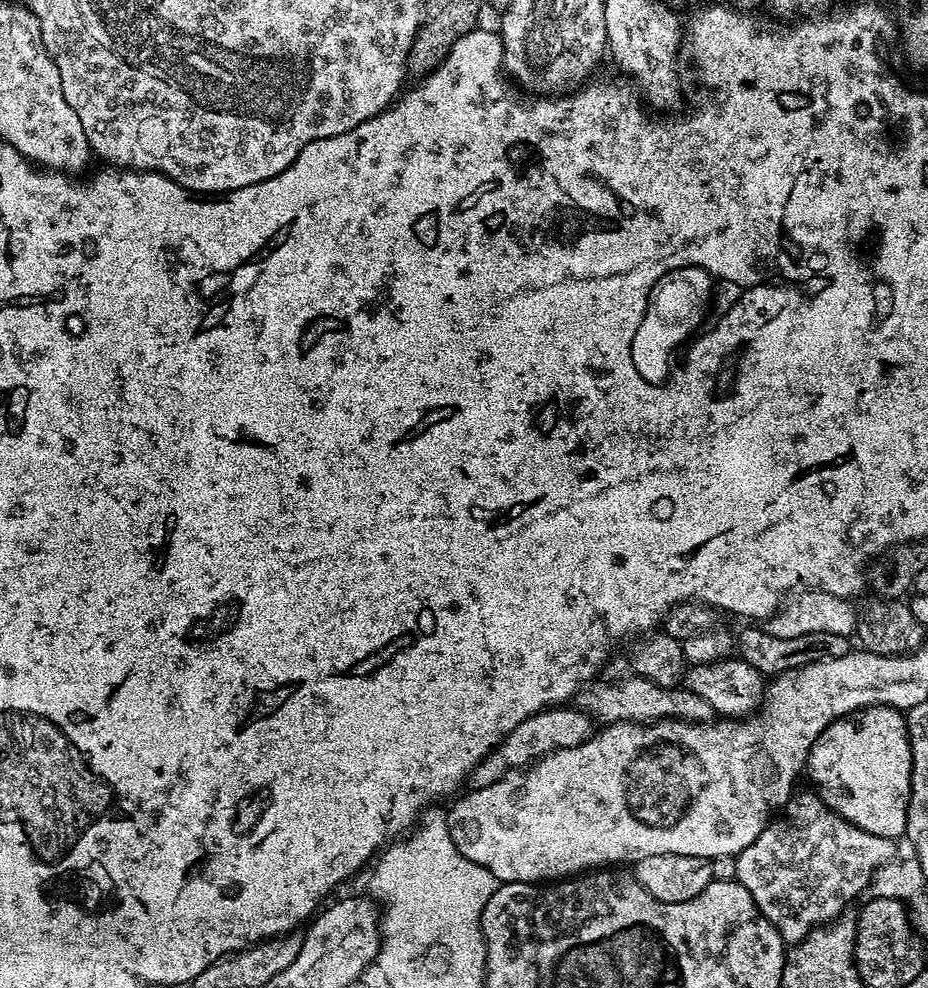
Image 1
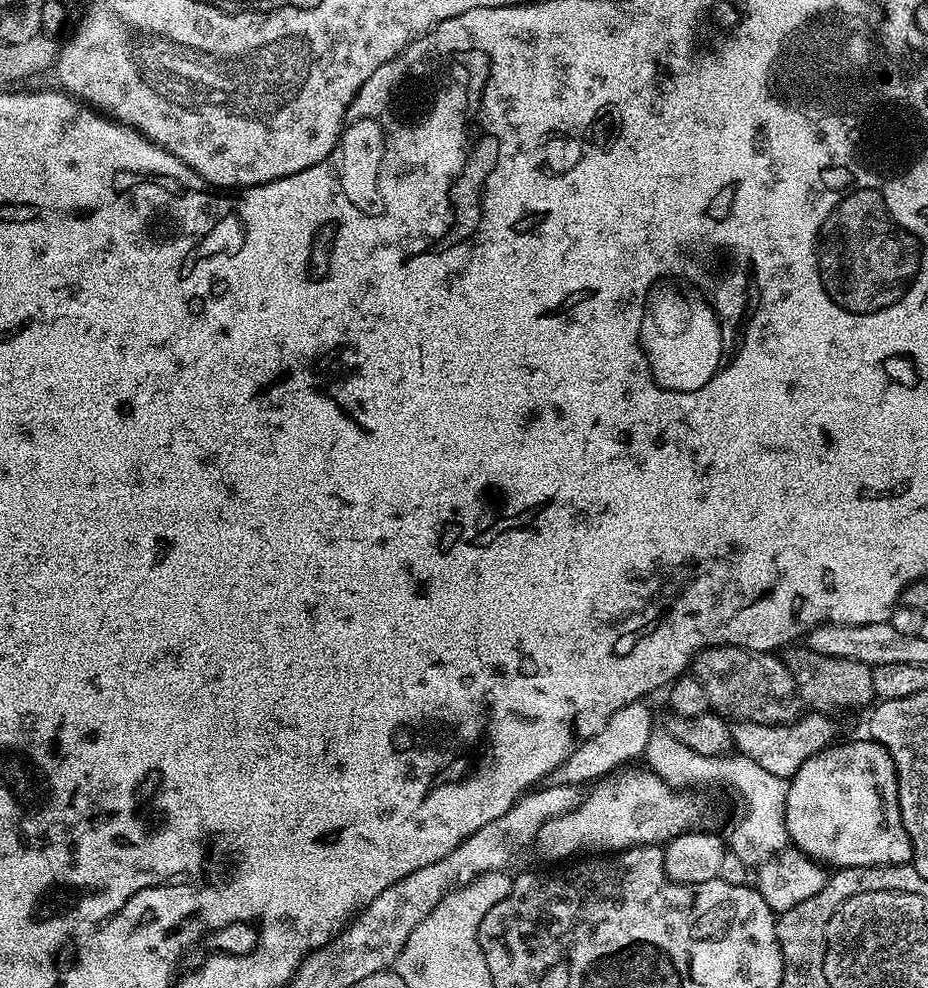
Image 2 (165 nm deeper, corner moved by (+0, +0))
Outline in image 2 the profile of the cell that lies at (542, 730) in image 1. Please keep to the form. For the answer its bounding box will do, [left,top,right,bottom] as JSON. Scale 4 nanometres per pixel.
[551,702,654,786]

